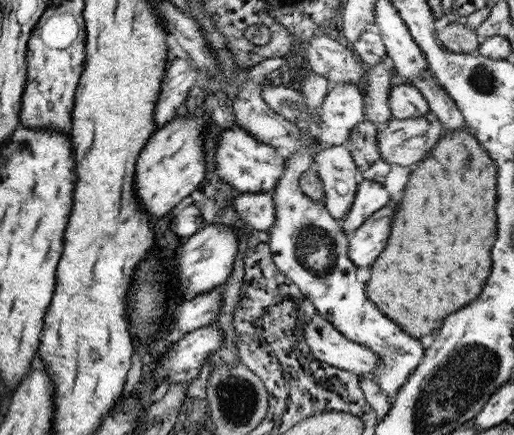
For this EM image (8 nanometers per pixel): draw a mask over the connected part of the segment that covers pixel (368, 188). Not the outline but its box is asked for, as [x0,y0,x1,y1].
[339,179,391,233]

